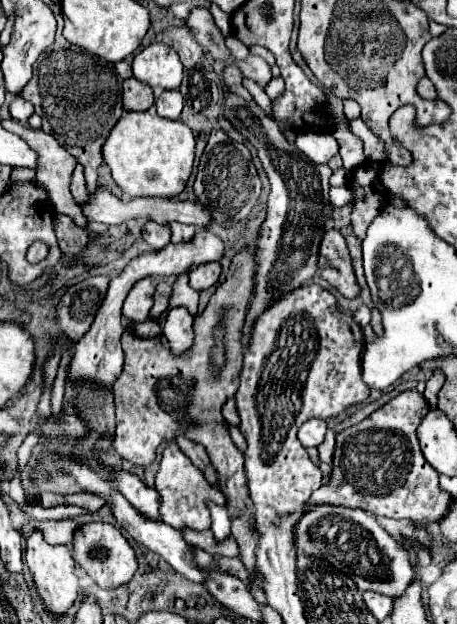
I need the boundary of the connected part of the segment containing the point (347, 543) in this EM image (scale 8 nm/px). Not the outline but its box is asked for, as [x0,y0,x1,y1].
[295,504,413,596]

